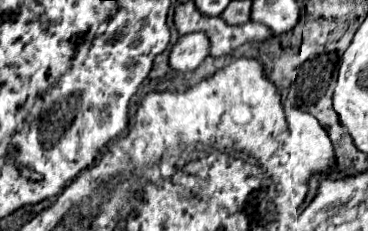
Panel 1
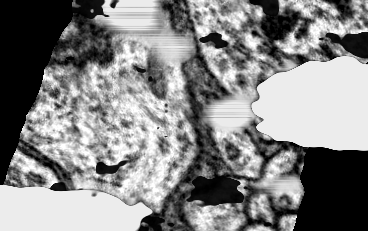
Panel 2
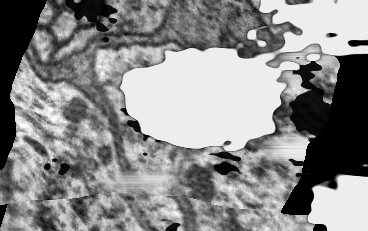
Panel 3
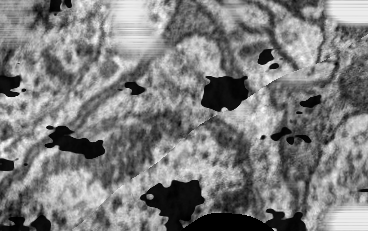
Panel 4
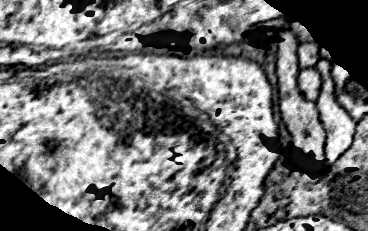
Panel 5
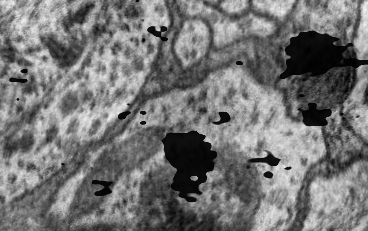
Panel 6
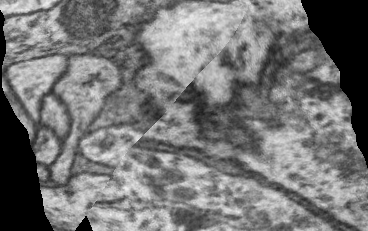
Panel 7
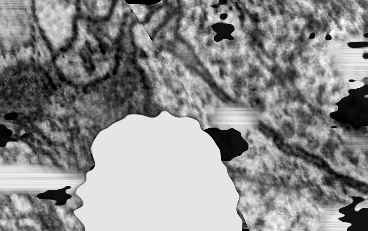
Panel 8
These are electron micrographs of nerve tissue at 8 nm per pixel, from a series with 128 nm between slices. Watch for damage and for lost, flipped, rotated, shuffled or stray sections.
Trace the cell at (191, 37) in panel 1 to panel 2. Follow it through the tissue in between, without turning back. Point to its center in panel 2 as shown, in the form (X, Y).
(238, 152)

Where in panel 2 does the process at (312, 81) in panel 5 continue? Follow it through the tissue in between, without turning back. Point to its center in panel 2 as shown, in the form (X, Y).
(258, 210)

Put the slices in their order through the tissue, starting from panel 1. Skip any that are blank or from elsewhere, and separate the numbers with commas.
1, 6, 2, 7, 8, 3, 4, 5

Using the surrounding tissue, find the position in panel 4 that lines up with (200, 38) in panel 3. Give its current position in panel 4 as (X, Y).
(270, 117)

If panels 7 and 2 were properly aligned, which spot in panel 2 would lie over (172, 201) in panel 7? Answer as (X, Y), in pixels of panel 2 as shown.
(265, 53)

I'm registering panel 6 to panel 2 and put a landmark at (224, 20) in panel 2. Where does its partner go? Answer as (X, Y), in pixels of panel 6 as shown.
(88, 97)

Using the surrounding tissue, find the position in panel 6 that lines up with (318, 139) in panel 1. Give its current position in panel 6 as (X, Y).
(313, 143)

